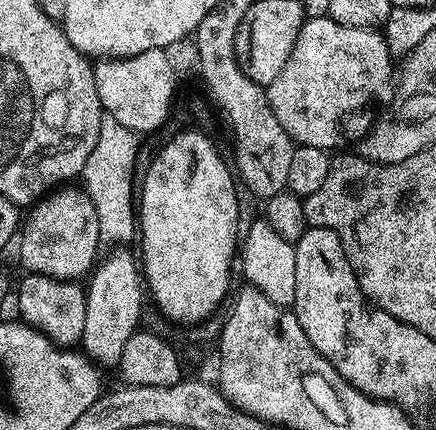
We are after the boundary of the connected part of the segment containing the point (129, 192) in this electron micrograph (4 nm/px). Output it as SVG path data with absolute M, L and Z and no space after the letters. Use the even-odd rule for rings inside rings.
M106 117L100 125L100 137L92 149L92 157L84 165L80 176L84 189L96 205L96 217L100 221L102 243L126 245L136 235L136 175L134 179L134 162L138 159L139 136L120 121Z

